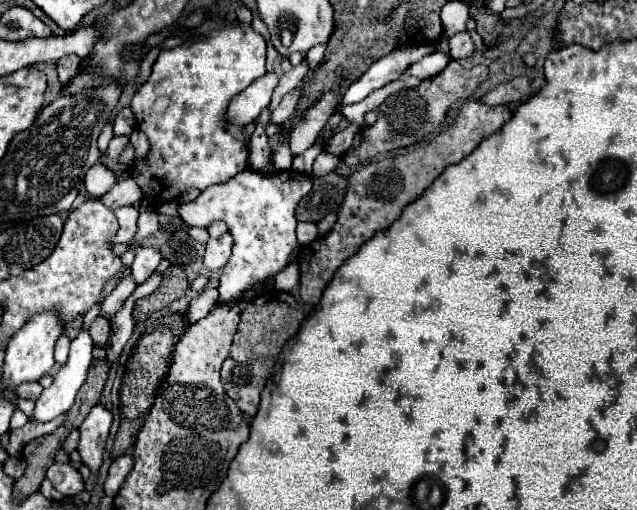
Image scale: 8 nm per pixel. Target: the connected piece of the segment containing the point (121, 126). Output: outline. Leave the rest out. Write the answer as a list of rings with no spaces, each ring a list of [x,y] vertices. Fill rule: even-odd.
[[[124,107],[116,113],[114,119],[114,135],[130,135],[136,129],[136,121],[130,107]]]

